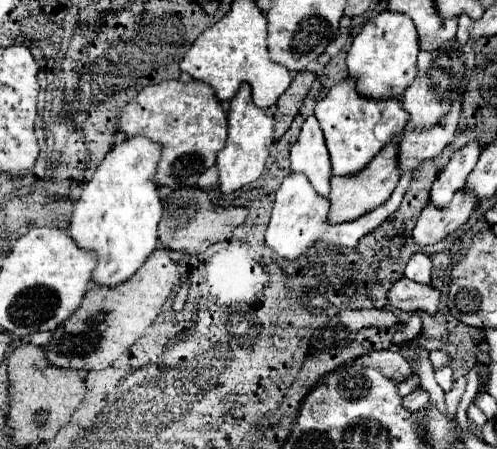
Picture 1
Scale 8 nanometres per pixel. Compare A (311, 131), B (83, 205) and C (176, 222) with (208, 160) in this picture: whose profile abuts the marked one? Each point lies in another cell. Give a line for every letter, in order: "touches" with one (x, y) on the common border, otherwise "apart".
A: apart
B: touches (159, 156)
C: touches (184, 186)

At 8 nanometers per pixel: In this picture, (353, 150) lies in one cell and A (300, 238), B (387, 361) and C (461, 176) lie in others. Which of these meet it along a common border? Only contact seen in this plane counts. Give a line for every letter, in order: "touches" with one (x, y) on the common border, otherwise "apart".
A: apart
B: apart
C: apart

